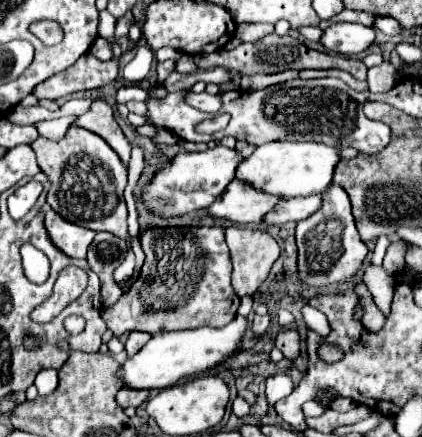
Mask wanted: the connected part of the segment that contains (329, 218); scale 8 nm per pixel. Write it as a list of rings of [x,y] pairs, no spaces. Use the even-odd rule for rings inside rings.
[[[332,184],[330,190],[324,192],[324,206],[316,214],[312,214],[312,218],[298,222],[296,246],[298,278],[308,288],[328,288],[334,284],[344,284],[358,274],[368,254],[368,248],[358,236],[354,216],[350,212],[350,200],[340,186]]]

